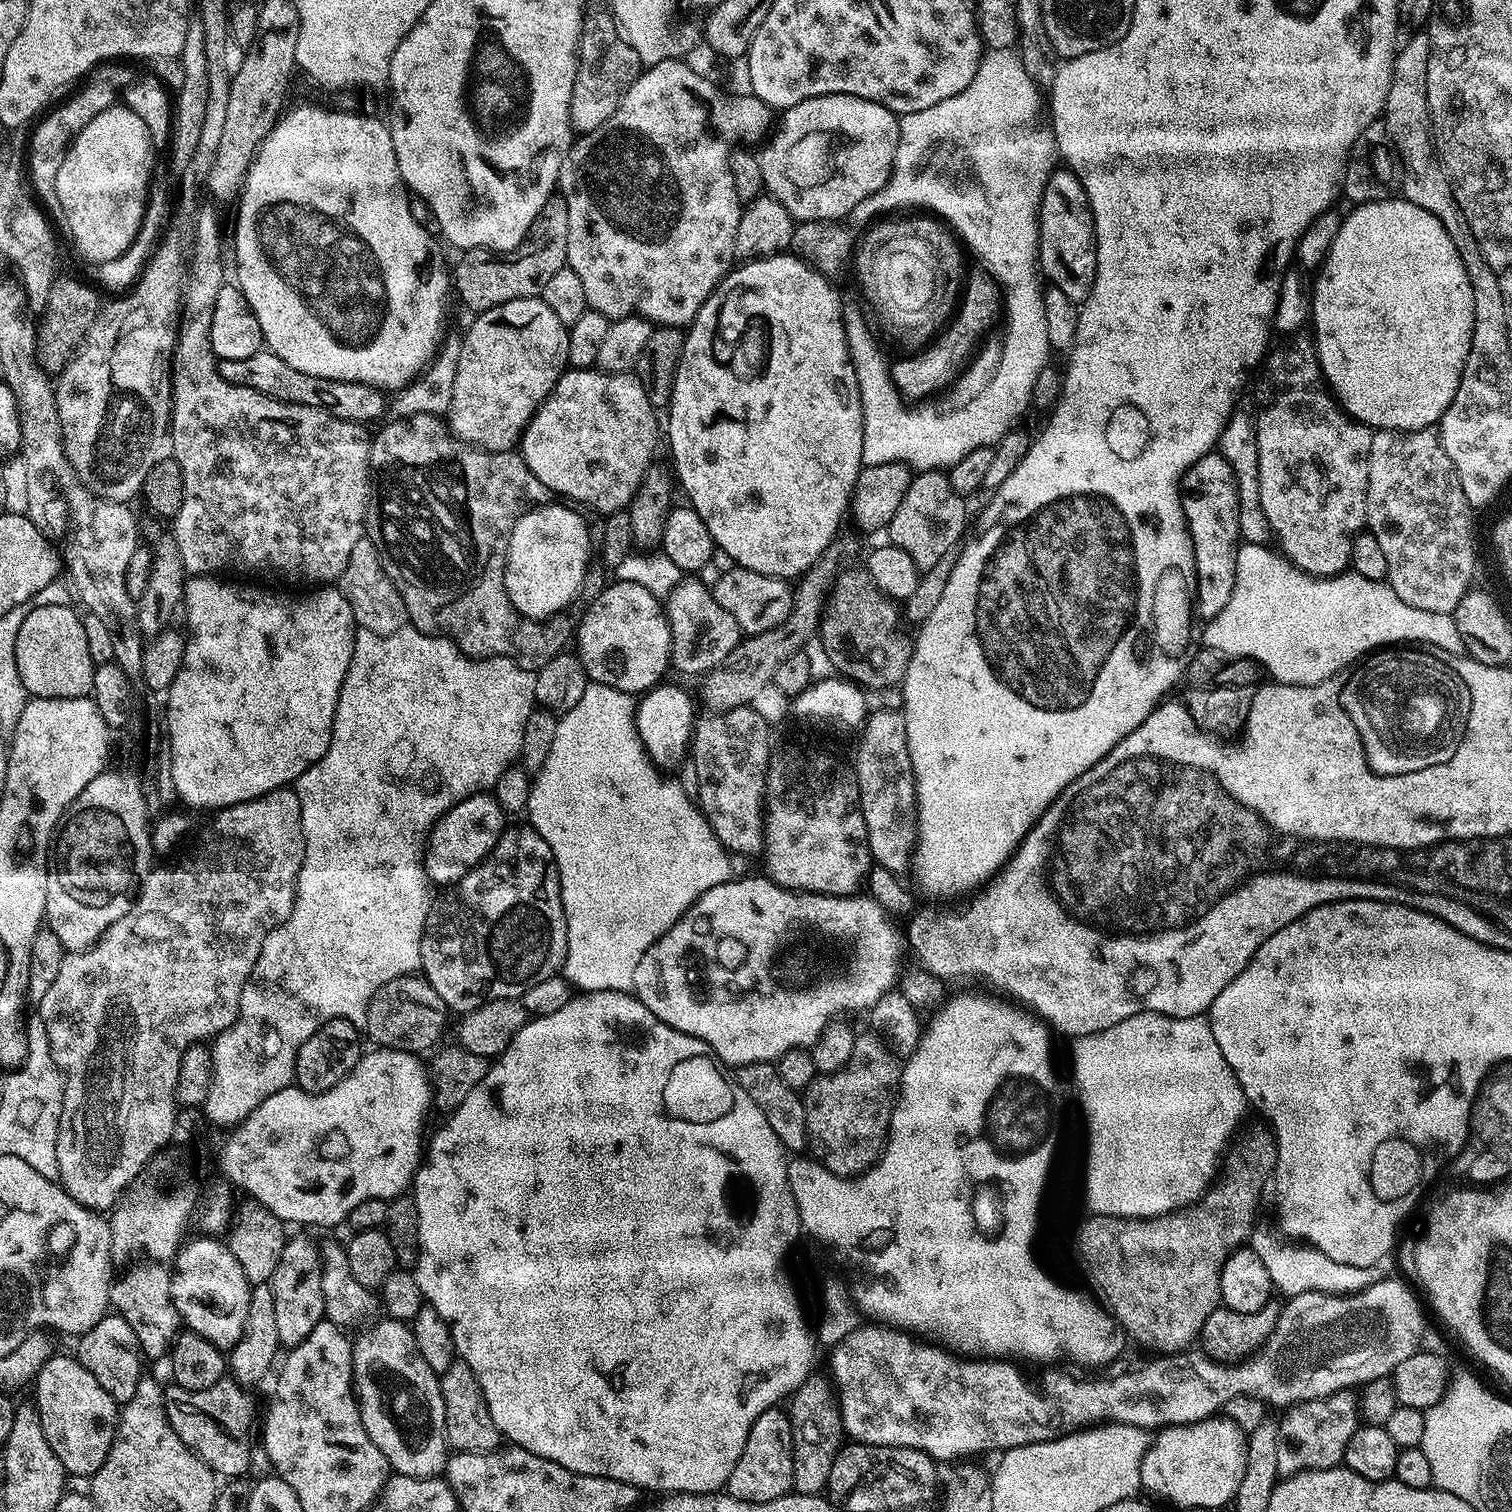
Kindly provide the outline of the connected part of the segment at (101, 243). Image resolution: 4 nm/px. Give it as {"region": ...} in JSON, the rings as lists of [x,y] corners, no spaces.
{"region":[[[113,106],[102,110],[82,129],[72,145],[68,147],[66,158],[58,170],[56,193],[60,203],[60,212],[68,223],[68,232],[72,235],[72,244],[89,260],[89,265],[118,258],[136,238],[138,222],[143,220],[146,201],[146,182],[151,178],[154,161],[154,145],[150,130],[142,123],[142,118],[134,110],[123,106]]]}

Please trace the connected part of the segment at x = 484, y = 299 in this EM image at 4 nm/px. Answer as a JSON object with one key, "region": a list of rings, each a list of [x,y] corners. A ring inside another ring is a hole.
{"region":[[[553,194],[542,206],[538,218],[530,226],[528,237],[524,239],[514,250],[509,252],[493,252],[487,248],[469,248],[463,253],[464,256],[454,264],[454,292],[460,295],[460,300],[466,307],[472,308],[473,313],[485,312],[502,302],[521,300],[531,296],[539,297],[542,286],[550,282],[553,274],[558,274],[568,263],[566,254],[566,234],[570,234],[570,214],[566,210],[566,202],[563,196]]]}

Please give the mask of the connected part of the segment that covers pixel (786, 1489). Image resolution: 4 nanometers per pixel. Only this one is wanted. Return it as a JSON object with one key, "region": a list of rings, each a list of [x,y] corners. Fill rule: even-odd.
{"region":[[[777,1406],[758,1414],[746,1436],[746,1446],[742,1446],[742,1458],[738,1458],[728,1479],[727,1495],[747,1504],[761,1504],[793,1491],[792,1449],[786,1439],[786,1434],[791,1430],[791,1419],[783,1407]]]}

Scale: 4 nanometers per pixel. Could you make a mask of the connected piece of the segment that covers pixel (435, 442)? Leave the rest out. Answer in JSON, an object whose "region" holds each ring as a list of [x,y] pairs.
{"region":[[[416,413],[412,417],[403,417],[400,420],[389,419],[387,423],[388,425],[380,433],[375,433],[372,436],[372,449],[370,450],[370,462],[368,463],[370,495],[368,498],[366,536],[367,539],[374,542],[374,546],[378,550],[382,570],[386,570],[390,582],[394,582],[394,586],[400,592],[402,602],[408,611],[408,620],[411,627],[417,628],[428,636],[446,636],[458,645],[460,651],[473,658],[505,656],[518,666],[525,668],[527,672],[535,673],[542,666],[546,666],[546,662],[550,662],[550,658],[560,655],[569,647],[574,636],[574,620],[573,617],[571,620],[570,617],[566,616],[568,614],[551,616],[546,622],[532,620],[530,617],[524,616],[511,604],[511,600],[507,596],[503,575],[508,558],[508,544],[511,541],[514,524],[529,510],[549,503],[548,487],[542,482],[538,482],[538,478],[534,478],[530,466],[526,466],[523,455],[519,451],[485,452],[484,449],[466,444],[463,440],[449,438],[450,429],[439,415]]]}

